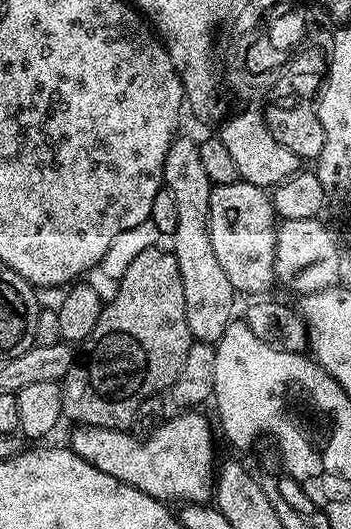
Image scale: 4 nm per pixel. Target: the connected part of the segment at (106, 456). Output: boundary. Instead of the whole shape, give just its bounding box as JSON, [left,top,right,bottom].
[69,410,217,503]

